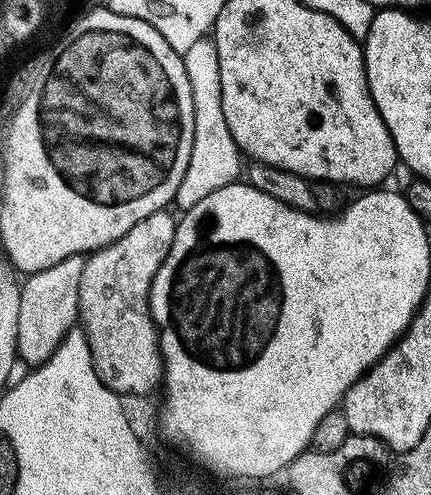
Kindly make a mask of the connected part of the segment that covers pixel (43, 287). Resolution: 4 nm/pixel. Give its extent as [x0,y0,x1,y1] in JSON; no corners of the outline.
[17,254,85,366]

